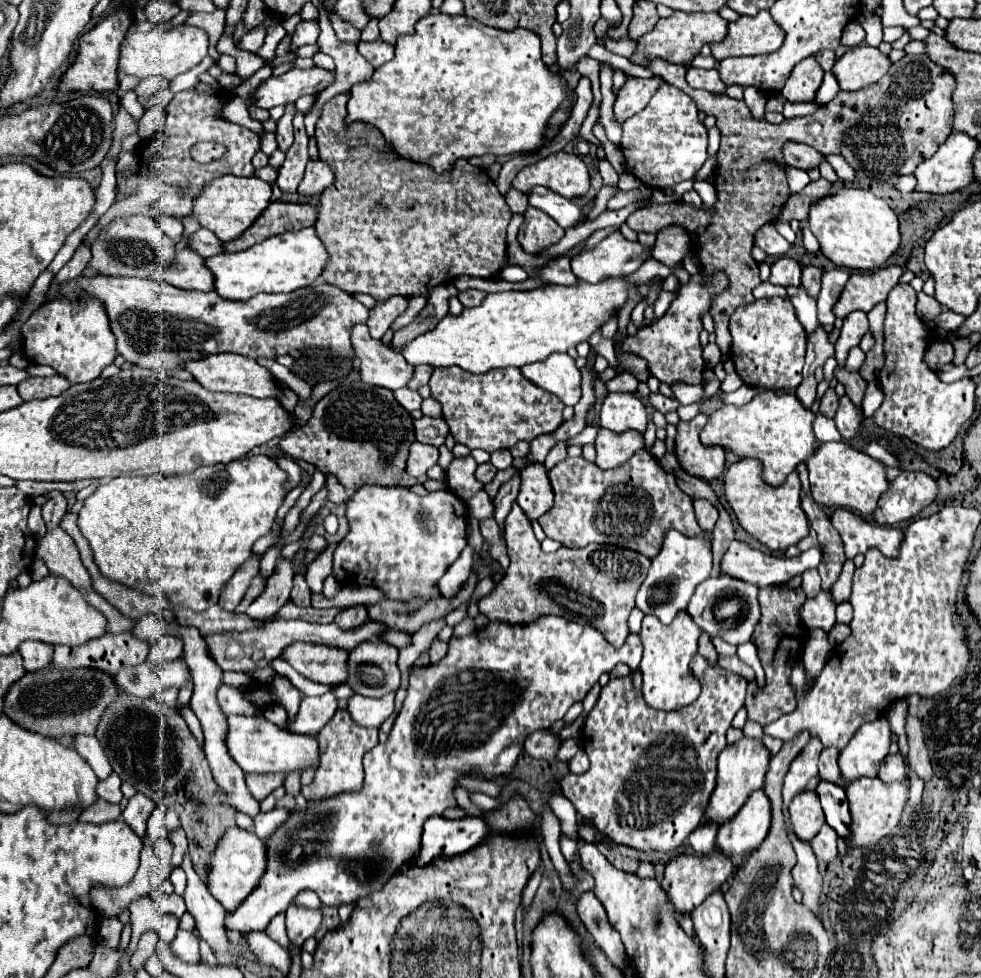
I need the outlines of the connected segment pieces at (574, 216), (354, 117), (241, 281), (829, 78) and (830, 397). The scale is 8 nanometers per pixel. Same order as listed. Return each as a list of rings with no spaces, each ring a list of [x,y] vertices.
[[[533,189],[529,193],[529,205],[537,207],[541,211],[545,211],[549,217],[553,217],[563,229],[577,225],[579,221],[587,219],[587,215],[583,213],[583,209],[579,205],[575,205],[571,199],[565,199],[557,193],[553,193],[551,189]]]
[[[425,15],[423,19],[417,21],[415,25],[415,33],[413,35],[401,35],[397,37],[395,43],[395,57],[391,61],[387,61],[385,65],[377,67],[373,77],[367,81],[361,81],[357,85],[351,87],[349,91],[349,103],[347,103],[347,117],[345,121],[351,125],[353,121],[365,121],[367,125],[373,125],[389,145],[393,145],[393,151],[409,161],[417,161],[417,163],[427,163],[429,167],[433,167],[437,173],[445,173],[451,171],[457,159],[471,159],[475,155],[515,155],[515,153],[527,153],[533,151],[535,147],[539,147],[543,143],[543,135],[545,135],[545,127],[549,117],[553,115],[553,111],[557,111],[561,107],[561,101],[567,101],[571,97],[571,89],[567,87],[567,83],[563,81],[561,73],[553,73],[545,67],[545,63],[541,61],[541,43],[539,37],[535,33],[529,33],[527,29],[515,29],[515,31],[499,31],[499,29],[489,29],[487,25],[481,25],[479,21],[473,21],[471,17],[465,15]]]
[[[313,227],[269,237],[239,253],[219,253],[205,259],[205,267],[215,277],[215,291],[229,301],[247,301],[257,293],[291,293],[313,285],[327,261],[323,243]]]
[[[825,73],[823,77],[823,83],[817,91],[817,97],[815,97],[815,103],[817,105],[827,105],[835,95],[839,93],[839,87],[837,87],[837,79],[833,77],[833,73]]]
[[[829,387],[827,393],[823,395],[821,399],[821,405],[819,405],[819,413],[825,415],[825,417],[835,417],[835,411],[837,411],[837,405],[839,405],[839,399],[835,395],[835,389]]]

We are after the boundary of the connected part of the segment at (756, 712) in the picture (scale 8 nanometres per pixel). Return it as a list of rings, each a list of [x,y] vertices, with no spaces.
[[[791,587],[759,589],[761,617],[759,617],[759,623],[753,631],[751,643],[757,647],[757,655],[759,655],[761,665],[765,669],[765,687],[759,689],[757,681],[753,681],[747,689],[745,709],[747,709],[749,721],[765,725],[765,723],[769,723],[769,705],[797,705],[795,689],[791,685],[791,671],[801,657],[799,651],[803,649],[803,643],[807,637],[807,629],[805,629],[801,615],[799,615],[805,601],[807,601],[807,597],[805,597],[801,587],[797,587],[797,589],[791,589]]]

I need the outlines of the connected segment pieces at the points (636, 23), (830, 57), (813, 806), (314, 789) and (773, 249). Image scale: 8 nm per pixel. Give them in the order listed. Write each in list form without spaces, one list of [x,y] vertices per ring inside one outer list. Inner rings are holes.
[[[635,1],[633,11],[635,11],[635,15],[629,23],[629,35],[631,35],[631,31],[635,31],[633,39],[637,39],[637,37],[645,35],[649,29],[653,29],[653,25],[659,17],[657,17],[655,5],[649,3],[649,1]]]
[[[821,51],[817,55],[813,55],[817,59],[817,63],[823,67],[823,71],[831,71],[833,63],[835,63],[835,51]]]
[[[807,791],[797,795],[789,805],[789,821],[791,821],[793,833],[801,841],[809,841],[825,823],[825,815],[821,813],[817,793]]]
[[[333,717],[317,735],[319,741],[319,753],[321,753],[321,765],[315,773],[315,779],[311,785],[301,789],[301,795],[307,801],[319,801],[327,799],[339,793],[359,791],[363,785],[363,755],[377,745],[377,729],[367,729],[357,725],[351,717]]]
[[[763,225],[755,235],[755,245],[771,257],[781,257],[789,251],[789,243],[777,233],[775,225]]]

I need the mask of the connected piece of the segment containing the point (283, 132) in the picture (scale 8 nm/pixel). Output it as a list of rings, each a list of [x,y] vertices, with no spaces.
[[[287,105],[285,109],[285,115],[277,121],[277,143],[279,143],[279,149],[283,153],[287,153],[287,149],[293,145],[293,125],[291,125],[291,119],[293,119],[293,111],[295,111],[295,105]]]

